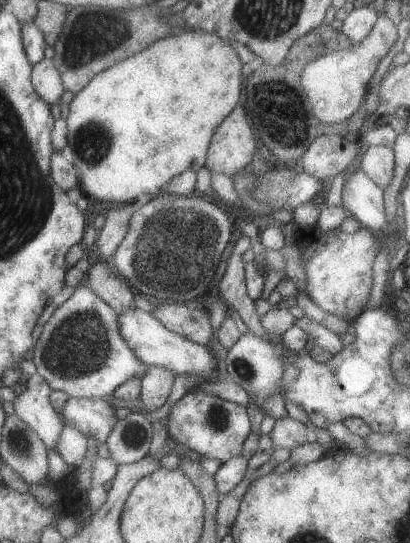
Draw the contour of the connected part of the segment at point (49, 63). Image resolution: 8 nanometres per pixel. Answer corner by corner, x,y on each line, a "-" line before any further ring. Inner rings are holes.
44,58
32,66
32,83
43,100
50,105
60,103
65,88
53,59

